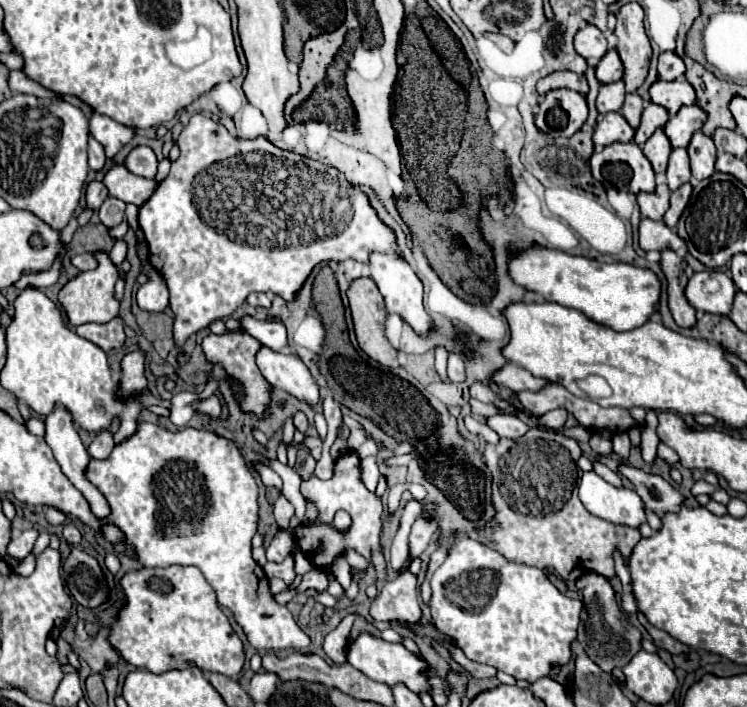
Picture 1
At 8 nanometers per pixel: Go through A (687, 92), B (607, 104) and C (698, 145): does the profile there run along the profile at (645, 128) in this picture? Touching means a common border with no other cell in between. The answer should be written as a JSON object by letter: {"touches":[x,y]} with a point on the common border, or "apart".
{"A":{"touches":[661,106]},"B":"apart","C":"apart"}

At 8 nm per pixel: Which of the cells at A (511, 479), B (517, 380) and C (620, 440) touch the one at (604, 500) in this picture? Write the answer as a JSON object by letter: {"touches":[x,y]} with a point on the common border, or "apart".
{"A":{"touches":[606,520]},"B":"apart","C":"apart"}

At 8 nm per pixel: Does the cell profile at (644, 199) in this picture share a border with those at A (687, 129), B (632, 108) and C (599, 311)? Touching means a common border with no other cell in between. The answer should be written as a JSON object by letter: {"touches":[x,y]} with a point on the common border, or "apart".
{"A":"apart","B":"apart","C":"apart"}

